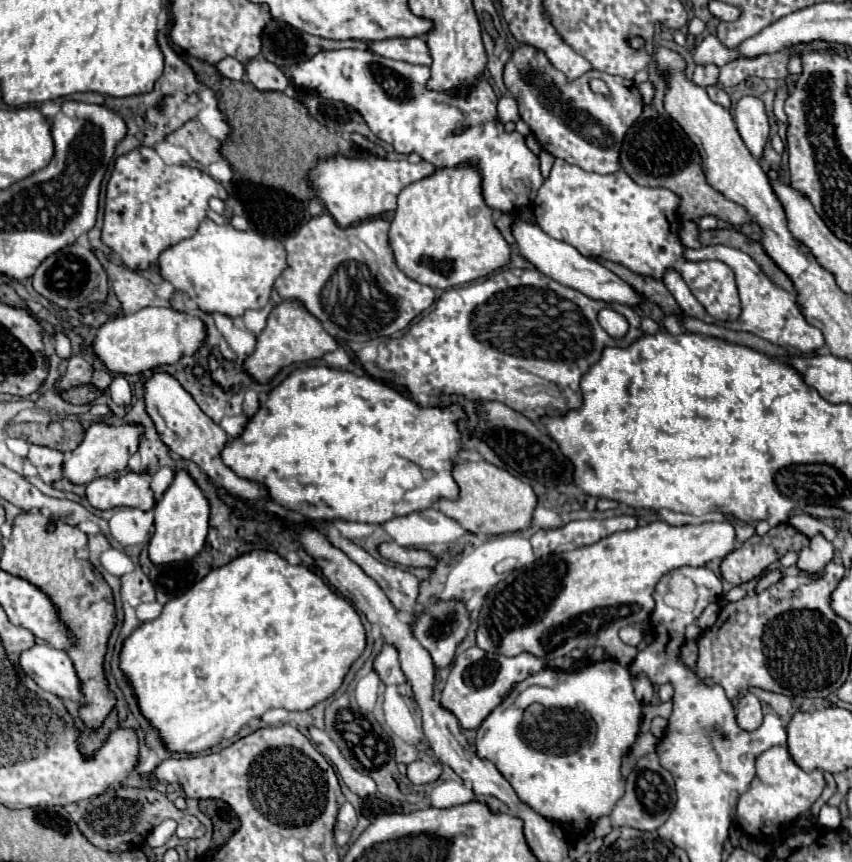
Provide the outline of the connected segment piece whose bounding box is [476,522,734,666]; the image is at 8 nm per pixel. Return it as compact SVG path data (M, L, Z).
M652 522L652 524L646 524L646 526L640 526L636 530L628 530L628 532L616 532L608 538L602 538L600 542L592 544L592 546L584 546L584 548L576 548L576 550L570 550L570 552L562 552L562 554L554 554L550 558L538 558L532 566L526 566L526 568L520 568L516 570L510 578L498 582L484 598L484 606L480 608L478 612L478 628L476 628L476 644L486 650L486 652L498 652L498 654L506 654L506 656L516 656L520 652L530 652L542 660L552 660L552 658L560 658L560 656L566 656L572 648L582 648L586 650L588 646L602 646L608 650L608 654L618 660L622 666L630 666L634 656L636 656L636 648L632 646L626 646L624 642L618 642L618 630L622 626L628 626L628 624L634 624L634 622L640 622L640 620L648 620L650 618L650 612L654 610L654 598L652 598L652 590L658 582L658 578L678 566L704 566L706 562L714 560L714 558L724 558L730 550L734 548L734 528L732 524L728 522L702 522L698 526L670 526L666 522Z

